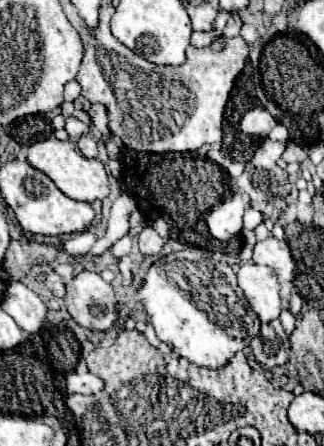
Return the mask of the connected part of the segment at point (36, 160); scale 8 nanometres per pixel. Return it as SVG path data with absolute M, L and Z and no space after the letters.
M46 138L42 142L32 144L28 150L28 162L30 166L42 170L72 200L82 200L92 204L96 200L104 200L110 194L110 182L104 164L100 160L84 158L78 146L70 140L62 142L58 138Z

